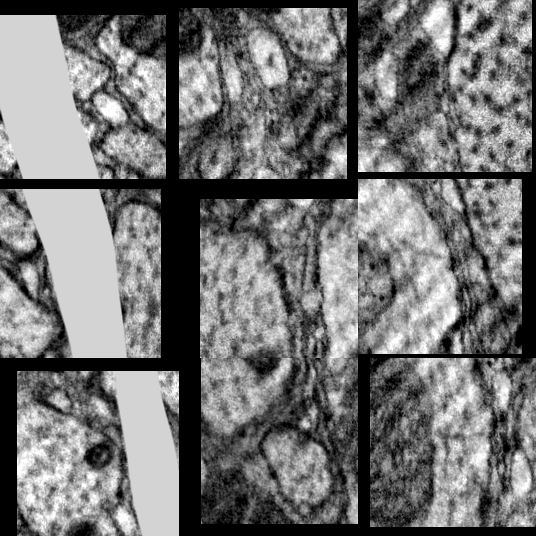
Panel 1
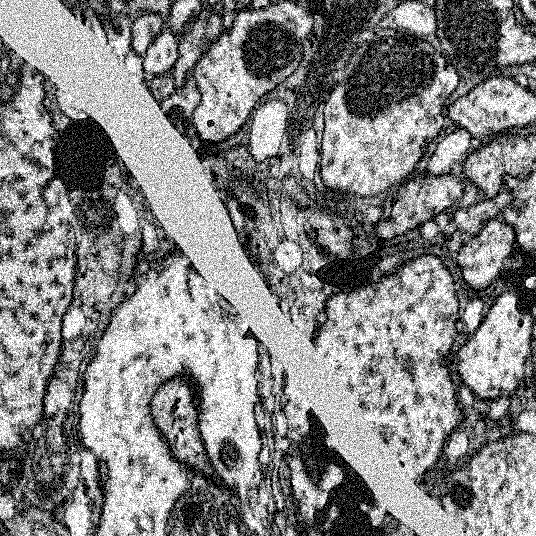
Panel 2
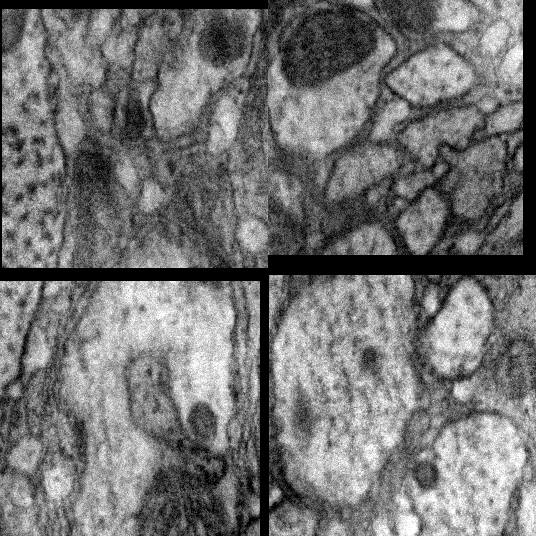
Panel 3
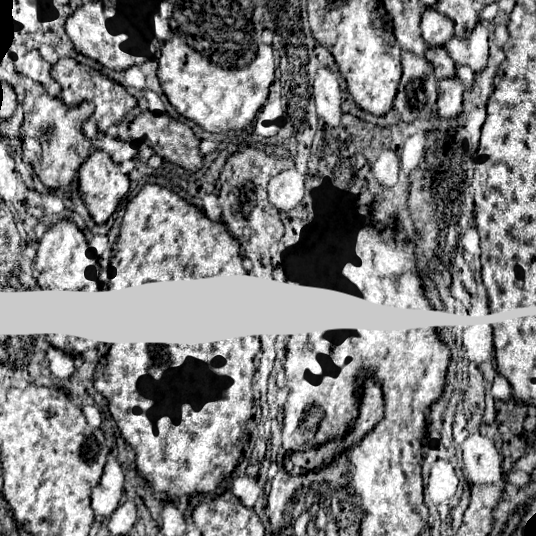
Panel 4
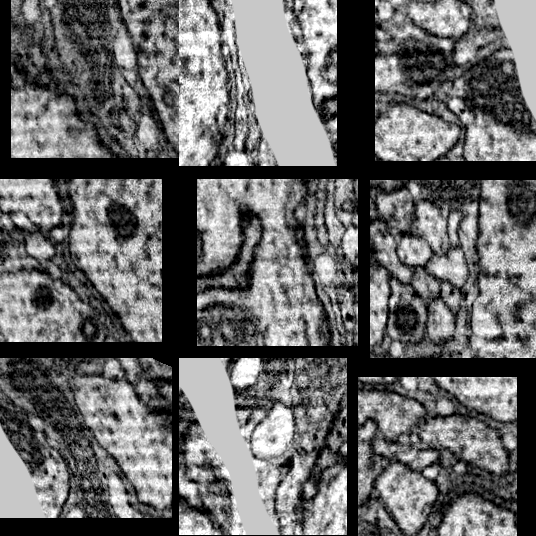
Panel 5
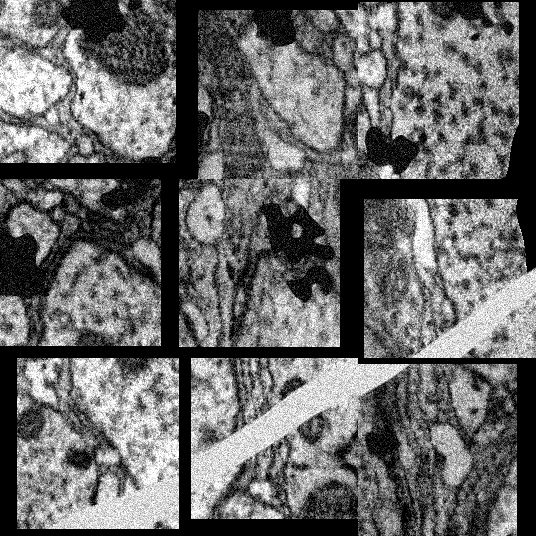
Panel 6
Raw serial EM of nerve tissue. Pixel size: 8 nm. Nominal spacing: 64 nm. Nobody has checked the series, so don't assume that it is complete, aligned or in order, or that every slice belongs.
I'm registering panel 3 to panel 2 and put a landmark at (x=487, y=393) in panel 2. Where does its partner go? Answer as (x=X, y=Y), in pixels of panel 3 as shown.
(x=447, y=374)

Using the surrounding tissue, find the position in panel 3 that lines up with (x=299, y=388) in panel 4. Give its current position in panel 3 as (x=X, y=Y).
(x=217, y=393)

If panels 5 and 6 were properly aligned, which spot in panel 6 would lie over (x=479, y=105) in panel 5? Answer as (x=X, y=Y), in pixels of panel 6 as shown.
(x=90, y=54)

